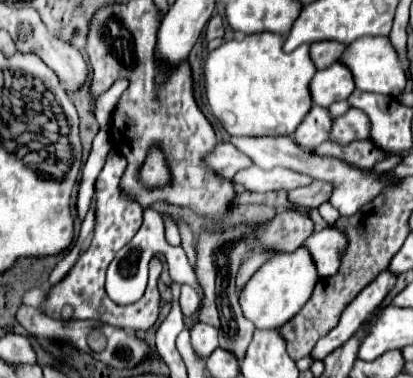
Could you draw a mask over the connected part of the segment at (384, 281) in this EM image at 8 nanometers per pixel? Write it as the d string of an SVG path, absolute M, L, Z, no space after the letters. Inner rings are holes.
M382 271L342 313L340 323L328 333L324 335L314 349L310 351L310 357L314 361L322 361L326 359L334 349L338 349L340 345L344 345L356 331L358 327L382 305L386 293L396 285L396 277L390 275L388 271Z

